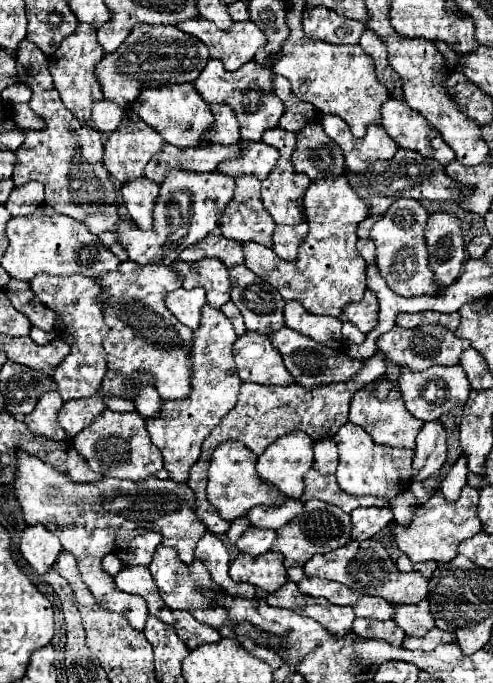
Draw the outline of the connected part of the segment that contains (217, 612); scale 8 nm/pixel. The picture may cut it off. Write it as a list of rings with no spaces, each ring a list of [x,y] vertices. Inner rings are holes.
[[[159,545],[155,549],[155,555],[153,555],[153,561],[149,565],[149,571],[159,587],[159,593],[161,593],[161,599],[165,601],[167,607],[171,609],[183,609],[183,611],[189,611],[197,621],[201,623],[207,623],[211,627],[219,627],[223,623],[227,623],[227,615],[223,615],[223,609],[221,607],[215,607],[215,603],[211,603],[211,599],[207,599],[203,595],[203,589],[213,589],[213,591],[221,591],[209,577],[209,571],[203,567],[203,563],[199,561],[193,561],[191,565],[185,565],[183,561],[179,561],[177,557],[177,551],[173,547],[163,547]]]

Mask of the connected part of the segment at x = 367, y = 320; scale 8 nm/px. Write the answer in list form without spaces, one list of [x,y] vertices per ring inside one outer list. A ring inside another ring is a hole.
[[[371,289],[365,291],[365,297],[357,303],[349,303],[343,307],[341,321],[351,321],[361,333],[369,333],[377,325],[377,313],[379,313],[379,303],[375,299],[375,293]]]

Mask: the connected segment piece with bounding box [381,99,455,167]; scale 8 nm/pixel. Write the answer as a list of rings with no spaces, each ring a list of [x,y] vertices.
[[[389,99],[383,105],[381,115],[383,129],[399,147],[417,151],[425,159],[435,159],[443,167],[455,159],[455,151],[451,151],[427,119],[419,111],[413,111],[405,101]]]

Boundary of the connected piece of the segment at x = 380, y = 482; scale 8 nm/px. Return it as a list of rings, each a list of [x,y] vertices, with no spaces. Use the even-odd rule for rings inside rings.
[[[345,423],[335,433],[333,439],[339,447],[339,467],[335,471],[335,479],[345,493],[375,495],[375,497],[383,497],[391,501],[395,495],[409,489],[411,477],[413,477],[413,469],[411,469],[413,451],[377,445],[359,425],[353,425],[353,423]]]

